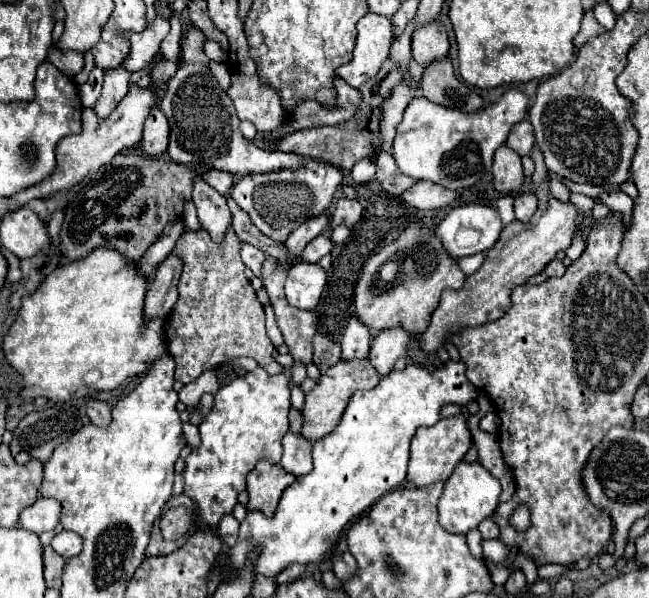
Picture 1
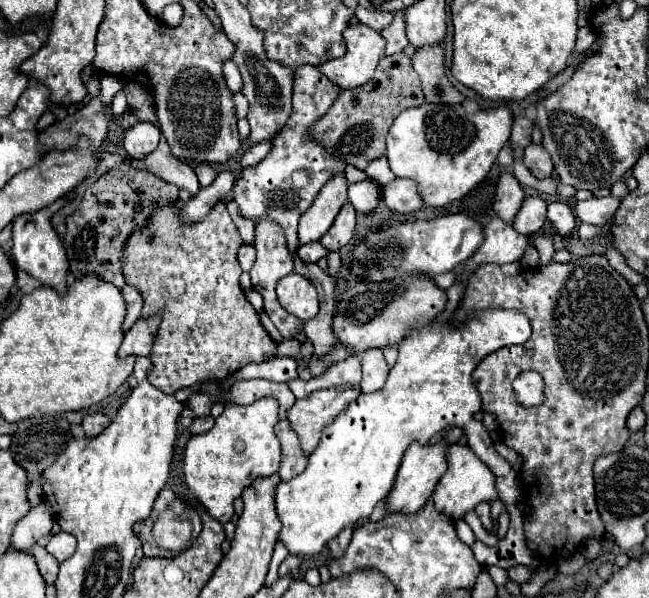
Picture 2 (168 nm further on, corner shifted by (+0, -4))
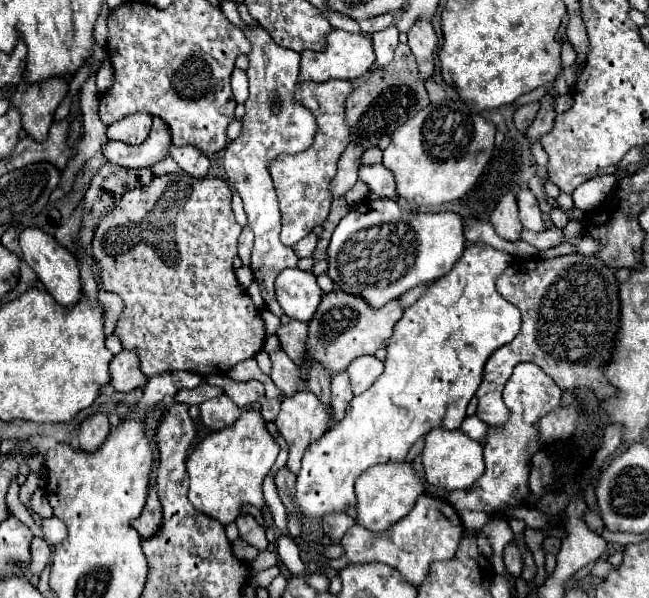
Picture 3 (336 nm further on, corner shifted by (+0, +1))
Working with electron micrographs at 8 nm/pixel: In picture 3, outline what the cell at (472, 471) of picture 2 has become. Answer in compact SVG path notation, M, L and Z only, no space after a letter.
M434 429L424 435L424 451L422 451L422 465L426 473L426 481L432 487L442 487L446 491L454 489L470 489L474 481L484 473L484 459L482 459L482 443L470 439L460 429Z

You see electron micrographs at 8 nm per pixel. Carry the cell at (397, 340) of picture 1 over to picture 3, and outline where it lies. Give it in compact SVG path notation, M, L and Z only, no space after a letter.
M362 355L358 359L354 359L346 373L350 375L350 387L354 395L360 395L362 391L366 391L376 379L378 375L384 371L384 363L380 359L376 359L374 355Z

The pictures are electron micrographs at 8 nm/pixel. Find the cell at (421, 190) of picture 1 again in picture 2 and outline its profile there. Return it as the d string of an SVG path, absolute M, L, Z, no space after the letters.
M396 178L392 184L384 186L382 198L390 210L400 212L400 214L410 214L424 206L418 194L418 184L404 180L404 178Z

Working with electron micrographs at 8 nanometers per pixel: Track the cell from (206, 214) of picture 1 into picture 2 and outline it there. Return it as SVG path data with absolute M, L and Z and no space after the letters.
M162 138L158 148L144 160L128 160L132 166L136 168L146 168L150 170L152 174L160 176L162 180L170 182L170 184L176 184L178 188L182 190L188 190L192 196L196 196L200 192L200 182L192 170L190 164L186 162L180 162L178 158L174 158L170 154L170 148L166 144L166 140Z

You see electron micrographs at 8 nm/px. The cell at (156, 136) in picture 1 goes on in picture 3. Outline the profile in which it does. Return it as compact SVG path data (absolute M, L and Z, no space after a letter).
M132 113L126 119L120 119L108 127L108 139L124 141L128 145L140 145L152 127L150 113Z

